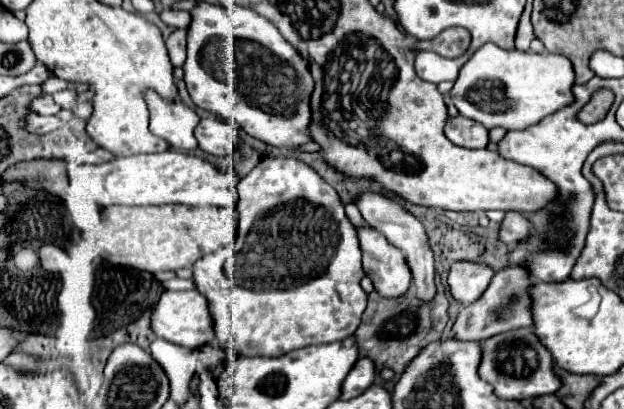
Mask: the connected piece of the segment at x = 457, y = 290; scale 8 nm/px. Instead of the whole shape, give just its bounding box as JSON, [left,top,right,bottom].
[448,263,494,305]

